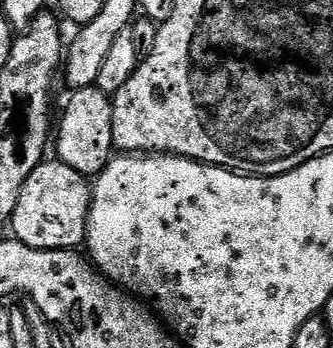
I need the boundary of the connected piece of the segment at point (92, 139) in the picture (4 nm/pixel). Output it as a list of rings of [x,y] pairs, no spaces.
[[[96,86],[76,89],[72,95],[69,105],[65,108],[65,113],[61,116],[61,125],[58,128],[56,125],[55,128],[55,144],[57,140],[55,156],[62,164],[71,166],[71,170],[75,170],[81,176],[96,178],[109,164],[115,152],[113,147],[113,101],[106,93],[99,91]]]

